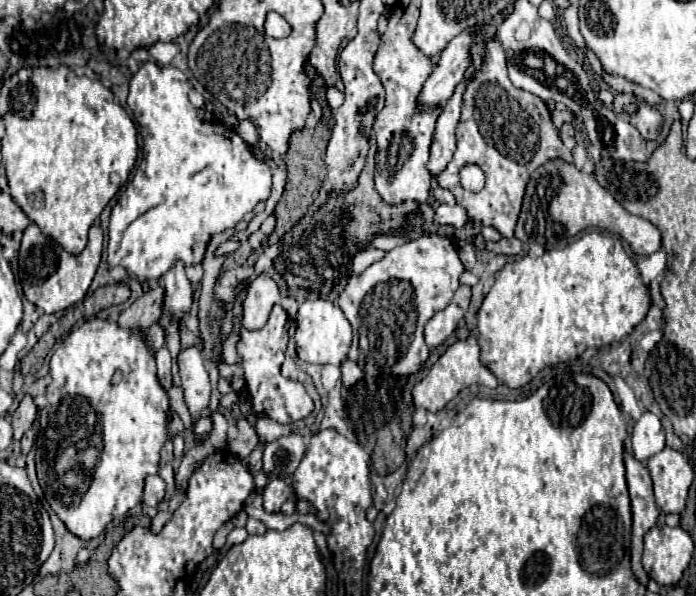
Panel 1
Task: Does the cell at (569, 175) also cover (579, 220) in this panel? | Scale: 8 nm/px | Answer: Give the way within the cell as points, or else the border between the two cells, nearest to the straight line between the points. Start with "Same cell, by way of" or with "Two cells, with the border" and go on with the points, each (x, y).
Same cell, by way of (573, 198)

